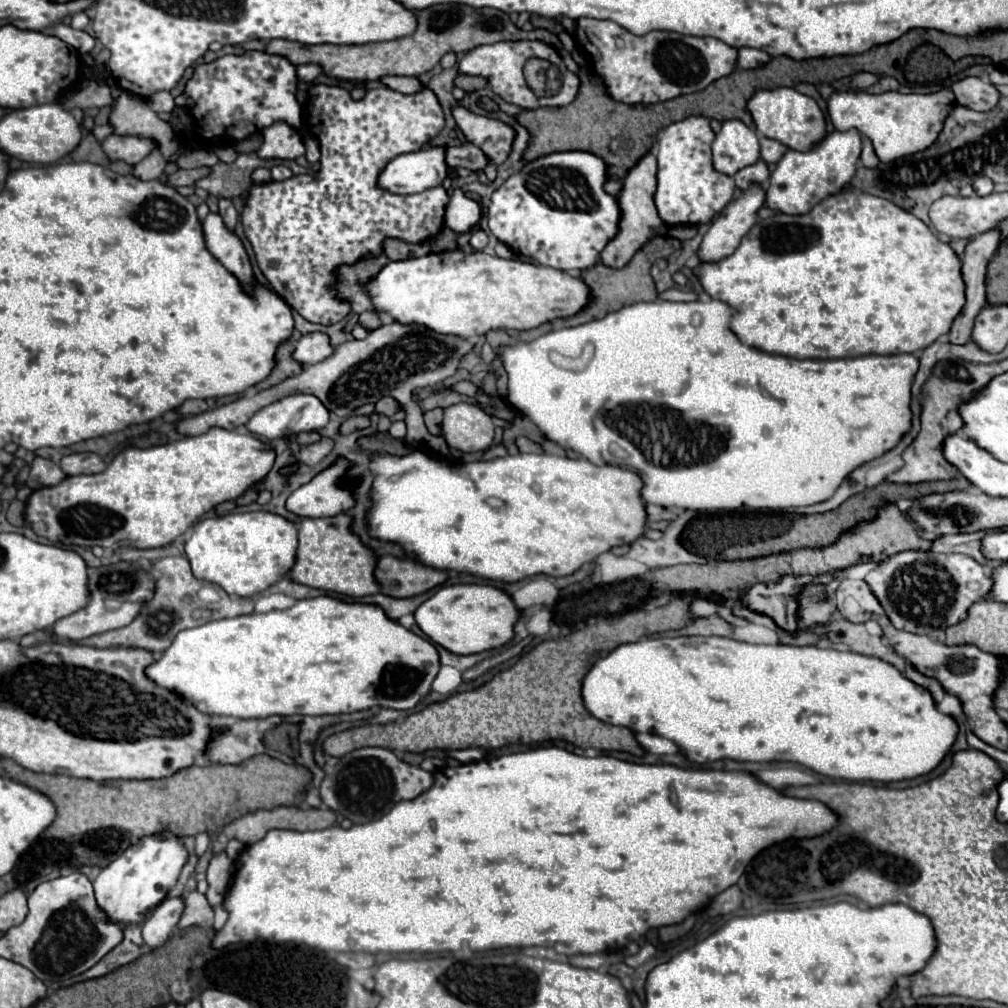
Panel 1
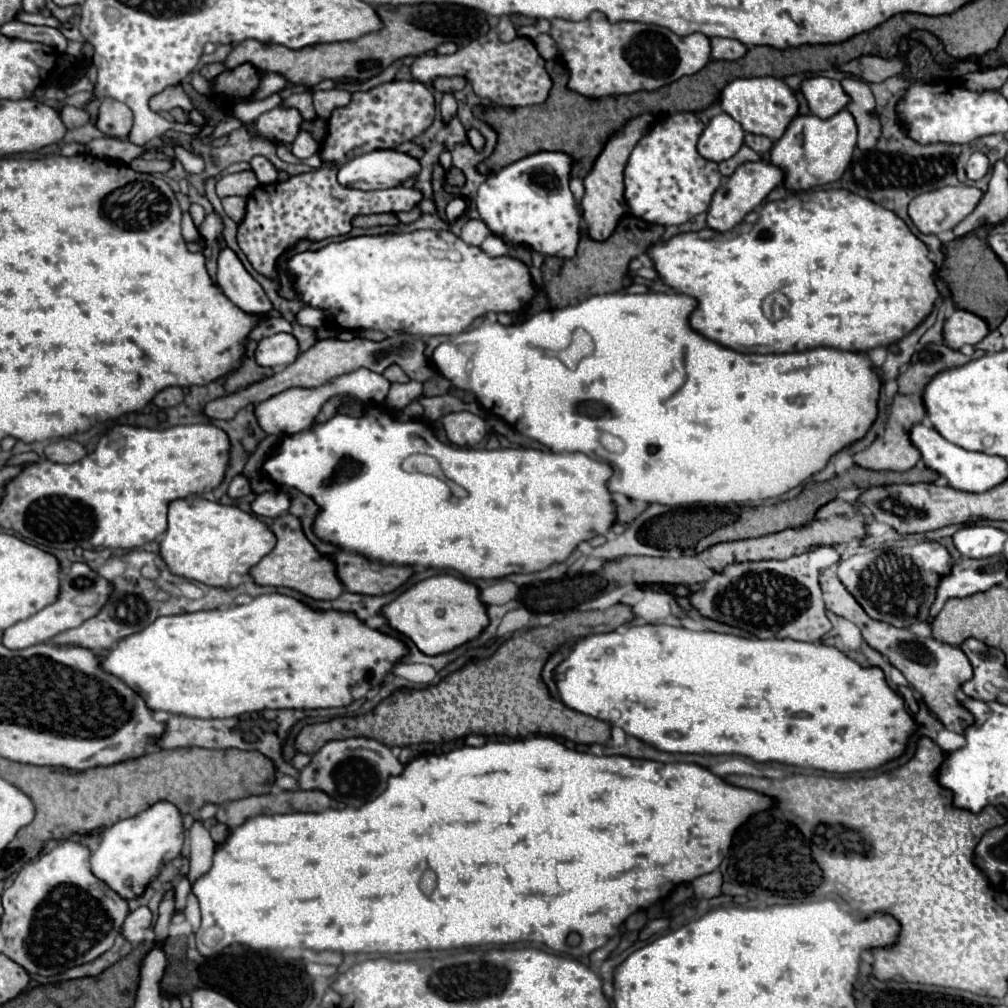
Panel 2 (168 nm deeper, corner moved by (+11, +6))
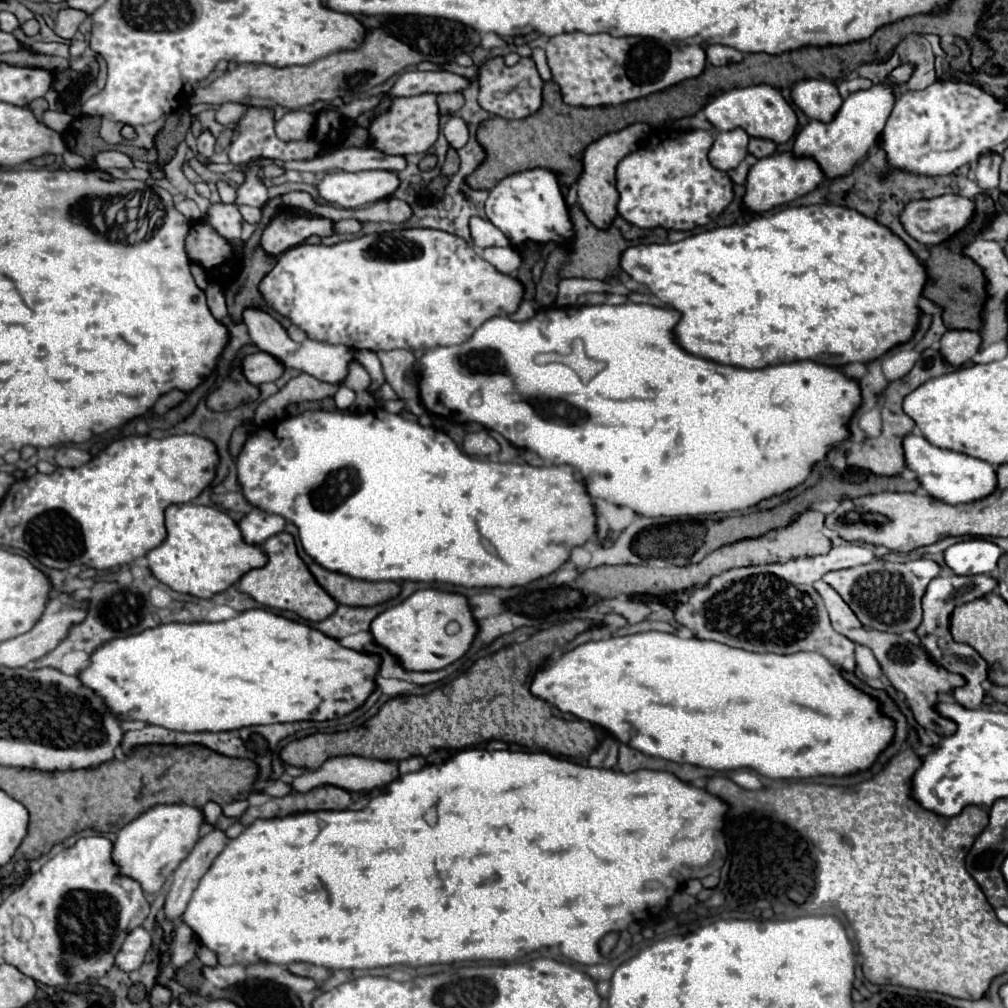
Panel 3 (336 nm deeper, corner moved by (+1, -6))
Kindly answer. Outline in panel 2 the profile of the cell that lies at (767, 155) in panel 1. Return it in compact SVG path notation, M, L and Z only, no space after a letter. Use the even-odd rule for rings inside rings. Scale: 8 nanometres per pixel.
M746 134L744 136L744 144L750 146L754 152L758 154L766 154L772 148L772 140L766 136L756 136L756 134Z

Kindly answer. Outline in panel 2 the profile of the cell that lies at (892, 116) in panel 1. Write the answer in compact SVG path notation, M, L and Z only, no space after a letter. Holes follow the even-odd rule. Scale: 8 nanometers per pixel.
M814 76L814 78L802 80L800 90L808 102L810 112L816 114L818 118L830 118L842 108L846 108L850 102L840 82L826 76Z

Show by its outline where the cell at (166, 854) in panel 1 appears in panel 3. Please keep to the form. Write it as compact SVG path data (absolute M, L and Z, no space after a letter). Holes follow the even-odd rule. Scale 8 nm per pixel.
M158 804L126 824L114 842L112 860L122 876L134 878L146 892L158 892L176 866L192 852L204 816L198 808L184 804Z

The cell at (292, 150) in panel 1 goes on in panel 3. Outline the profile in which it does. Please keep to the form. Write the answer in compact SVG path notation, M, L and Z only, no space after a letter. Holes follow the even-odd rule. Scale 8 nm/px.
M306 110L286 112L276 122L276 136L280 140L306 140L312 136L314 130L314 116Z

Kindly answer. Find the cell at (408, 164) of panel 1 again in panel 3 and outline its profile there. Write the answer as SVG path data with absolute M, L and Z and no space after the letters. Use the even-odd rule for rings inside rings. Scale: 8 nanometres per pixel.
M390 170L330 172L318 184L320 196L340 208L362 208L376 200L390 198L400 186L400 178Z

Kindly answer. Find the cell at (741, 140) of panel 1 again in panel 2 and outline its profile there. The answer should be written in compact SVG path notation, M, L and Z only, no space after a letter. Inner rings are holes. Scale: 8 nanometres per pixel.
M728 114L714 116L708 126L704 128L698 140L698 152L712 162L722 162L732 158L740 146L744 144L744 130L742 126L732 120Z

